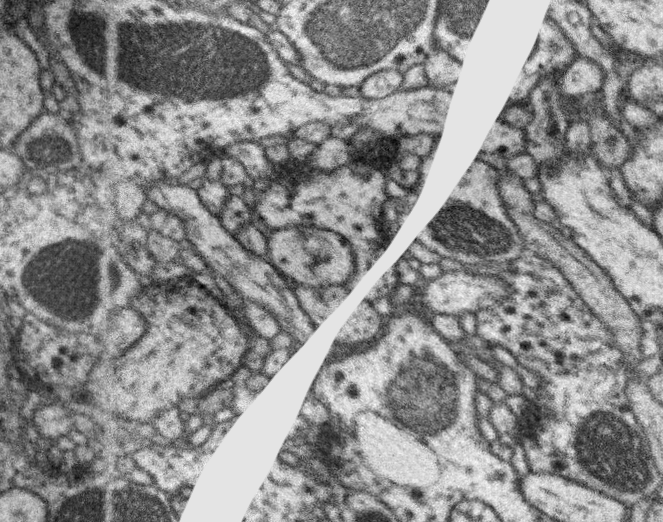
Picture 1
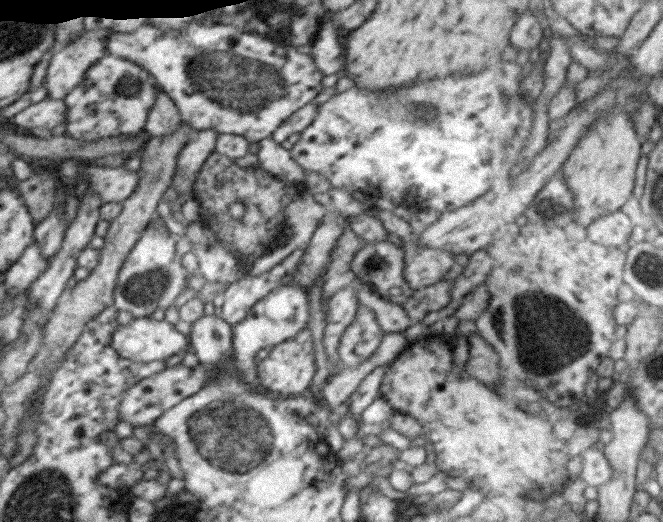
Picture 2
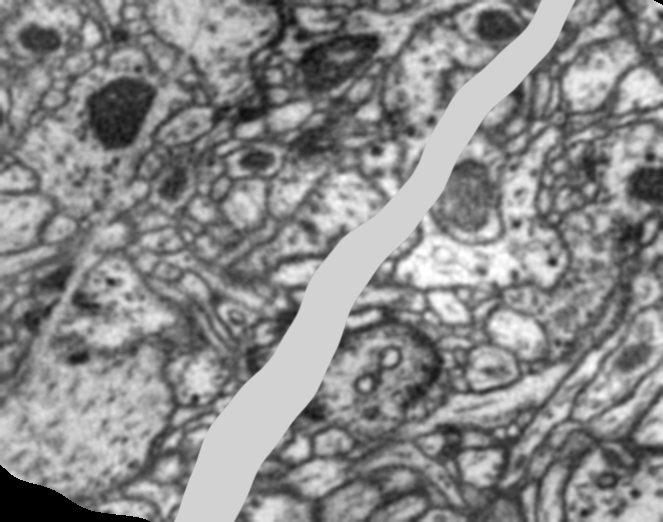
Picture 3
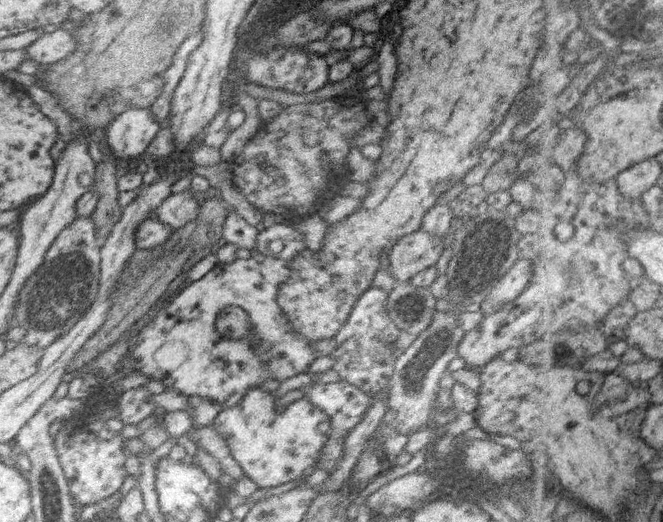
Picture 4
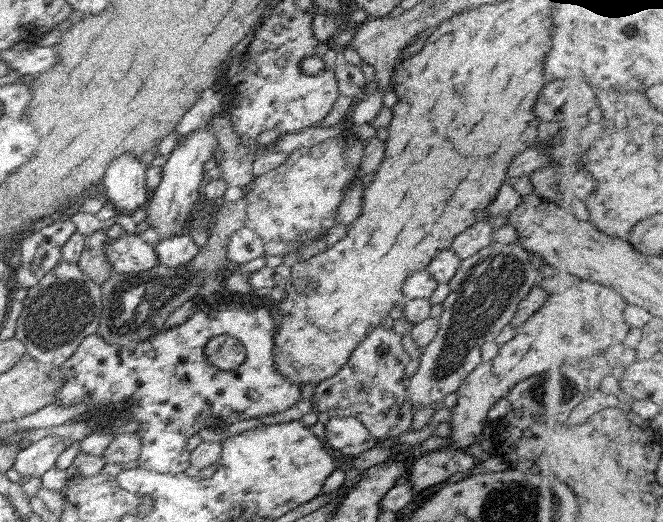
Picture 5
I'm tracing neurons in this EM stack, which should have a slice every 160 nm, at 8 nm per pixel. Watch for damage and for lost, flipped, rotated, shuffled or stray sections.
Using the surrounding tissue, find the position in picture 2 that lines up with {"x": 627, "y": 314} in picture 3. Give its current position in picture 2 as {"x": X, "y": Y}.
{"x": 34, "y": 401}

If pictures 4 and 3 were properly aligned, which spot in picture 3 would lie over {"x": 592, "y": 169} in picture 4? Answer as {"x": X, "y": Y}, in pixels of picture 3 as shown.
{"x": 61, "y": 202}

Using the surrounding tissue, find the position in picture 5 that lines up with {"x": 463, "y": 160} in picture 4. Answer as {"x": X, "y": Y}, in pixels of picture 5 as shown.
{"x": 476, "y": 190}

